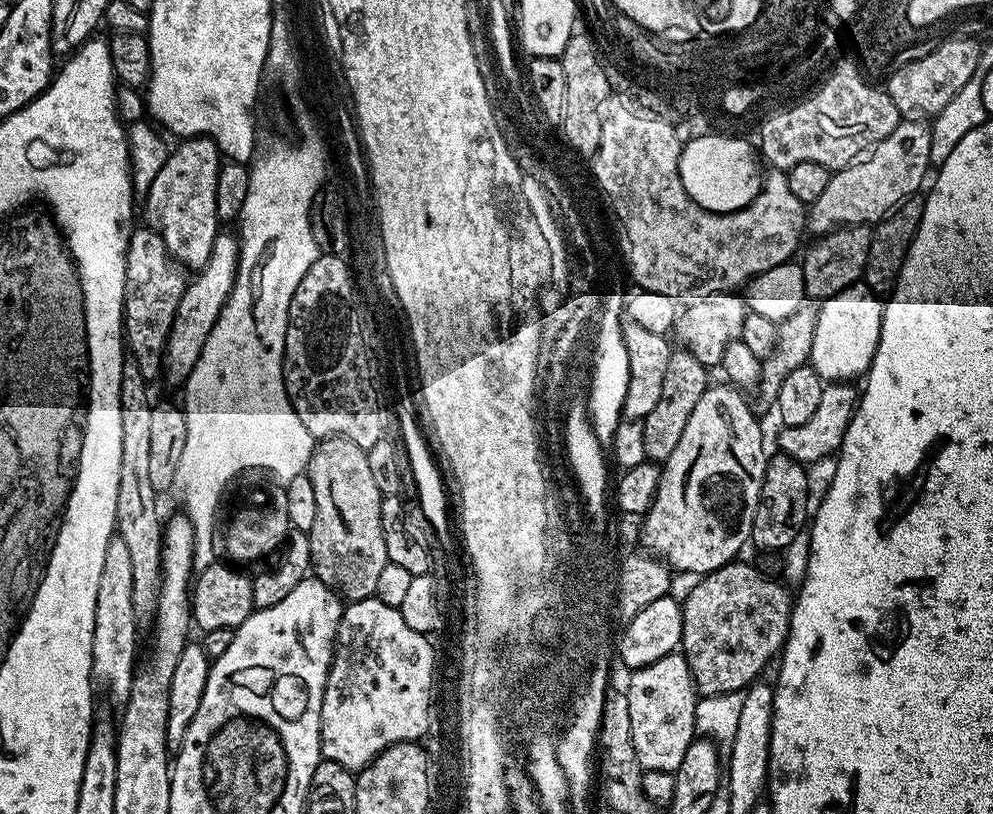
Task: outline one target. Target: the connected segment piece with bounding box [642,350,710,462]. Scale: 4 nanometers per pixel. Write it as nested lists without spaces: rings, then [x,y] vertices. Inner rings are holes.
[[[674,350],[670,354],[670,362],[666,362],[666,374],[662,381],[662,394],[654,405],[654,410],[646,414],[642,421],[642,442],[644,443],[644,458],[648,462],[663,462],[674,454],[674,446],[682,439],[682,430],[686,430],[686,422],[690,414],[694,414],[694,406],[698,406],[698,398],[710,386],[709,369],[705,368],[698,358],[683,350]]]

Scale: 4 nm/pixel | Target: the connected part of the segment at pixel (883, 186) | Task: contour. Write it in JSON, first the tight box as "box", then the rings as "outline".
{"box":[807,119,931,234],"outline":[[[901,119],[888,136],[878,141],[867,155],[829,175],[826,190],[822,190],[822,198],[811,204],[807,213],[807,231],[823,234],[849,224],[875,225],[876,221],[887,216],[897,204],[919,193],[920,183],[930,171],[931,137],[929,125],[923,119]]]}

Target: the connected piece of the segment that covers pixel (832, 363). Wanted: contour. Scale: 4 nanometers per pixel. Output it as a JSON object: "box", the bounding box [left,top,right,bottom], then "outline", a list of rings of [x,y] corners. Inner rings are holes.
{"box":[808,282,883,383],"outline":[[[863,282],[851,284],[850,287],[846,287],[838,294],[819,303],[808,362],[810,367],[819,374],[821,380],[827,383],[852,382],[855,381],[854,378],[863,377],[867,373],[880,341],[883,305],[883,301],[877,296],[877,293],[872,292]]]}

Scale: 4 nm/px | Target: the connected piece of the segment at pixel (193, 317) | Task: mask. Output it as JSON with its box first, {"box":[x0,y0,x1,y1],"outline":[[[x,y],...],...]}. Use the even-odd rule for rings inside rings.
{"box":[163,231,240,386],"outline":[[[217,231],[212,253],[206,266],[195,273],[196,280],[194,276],[178,302],[176,317],[168,335],[168,344],[164,348],[163,379],[166,378],[170,383],[180,386],[194,370],[194,366],[206,346],[206,338],[210,338],[210,330],[214,330],[214,322],[218,322],[218,314],[228,301],[232,287],[236,285],[236,267],[239,261],[240,241],[237,233],[235,231]]]}

